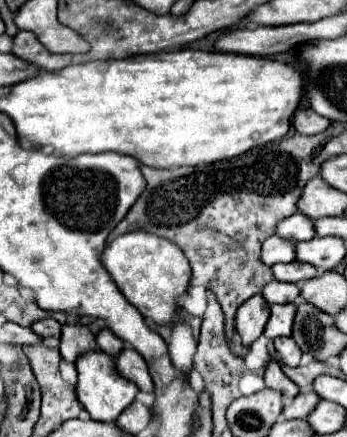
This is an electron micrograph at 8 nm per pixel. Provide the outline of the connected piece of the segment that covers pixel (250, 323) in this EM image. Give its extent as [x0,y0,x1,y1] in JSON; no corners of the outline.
[235,295,269,347]

